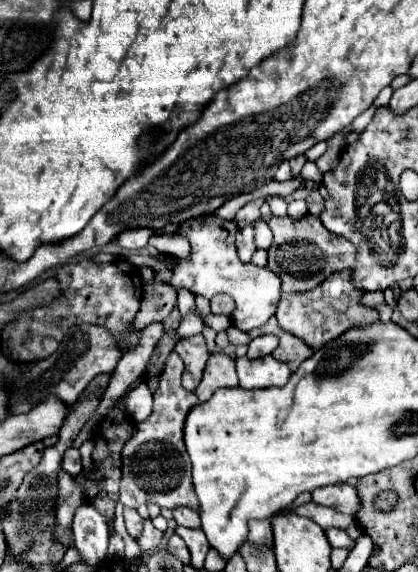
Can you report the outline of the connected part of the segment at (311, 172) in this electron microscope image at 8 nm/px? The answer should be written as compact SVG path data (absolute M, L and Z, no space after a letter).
M306 162L304 164L304 168L302 168L302 172L300 172L300 178L306 182L306 180L312 180L312 182L318 182L320 184L320 180L322 180L322 174L318 172L318 168L316 168L316 164L314 162Z

